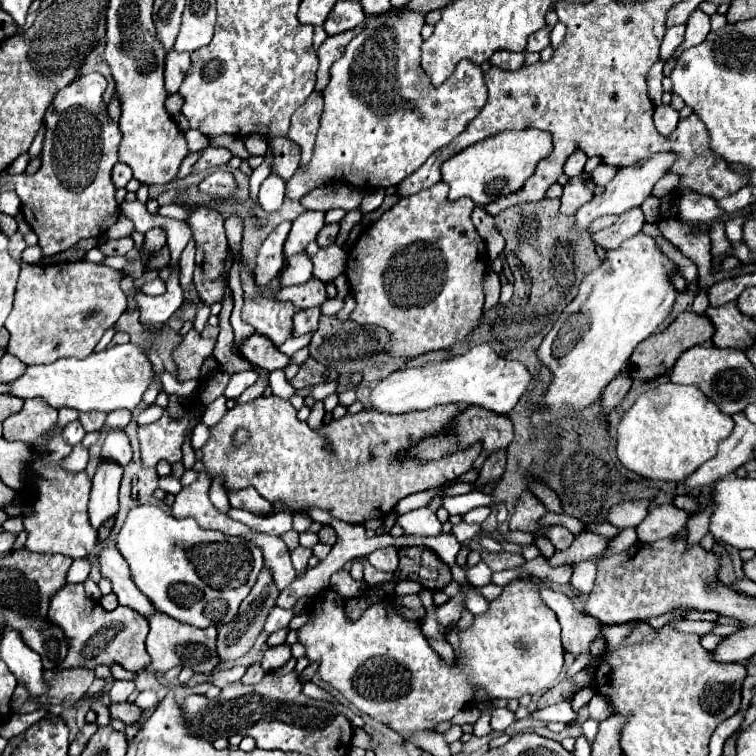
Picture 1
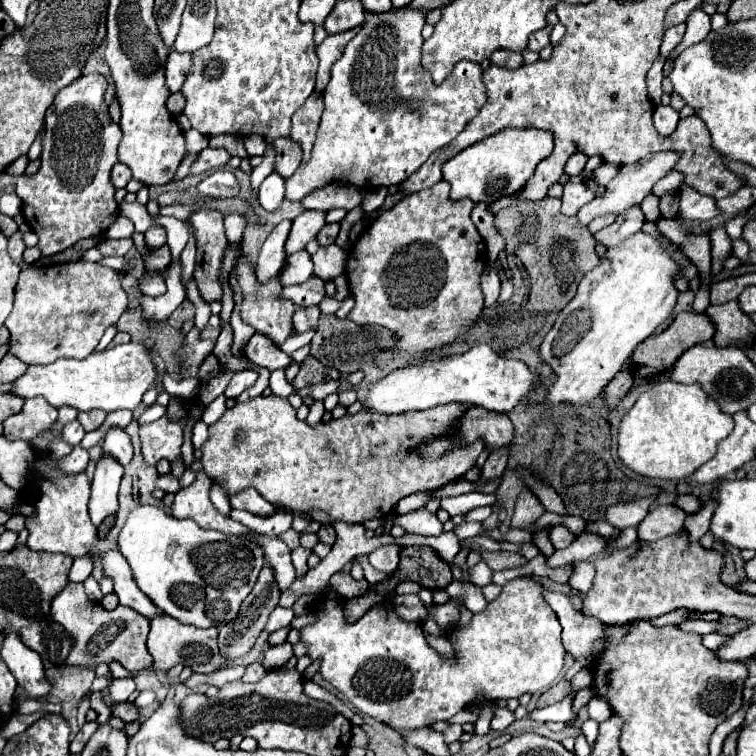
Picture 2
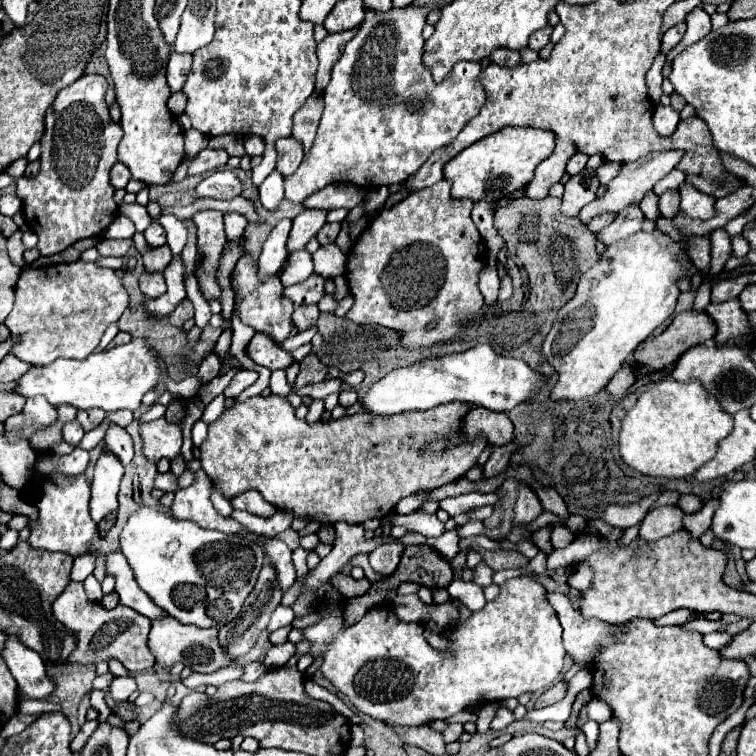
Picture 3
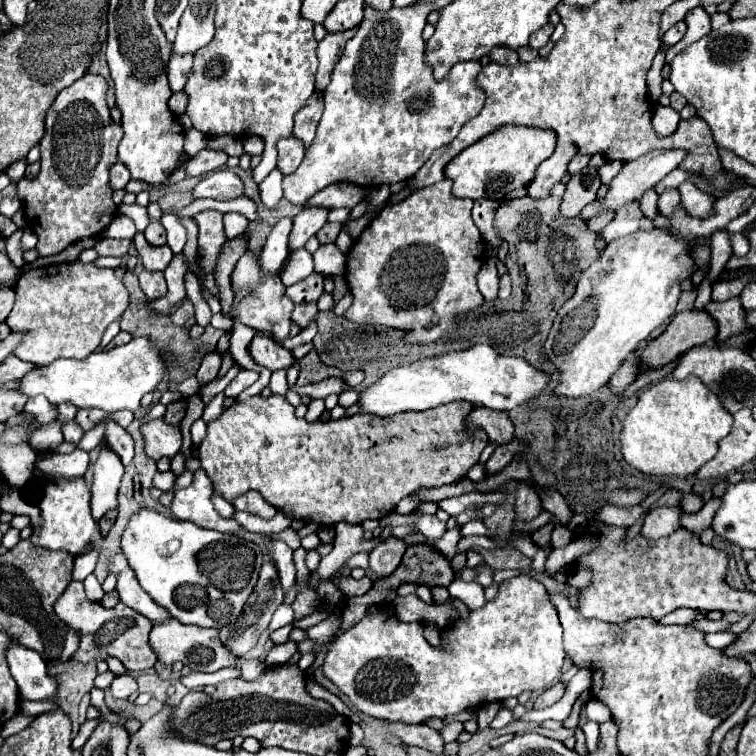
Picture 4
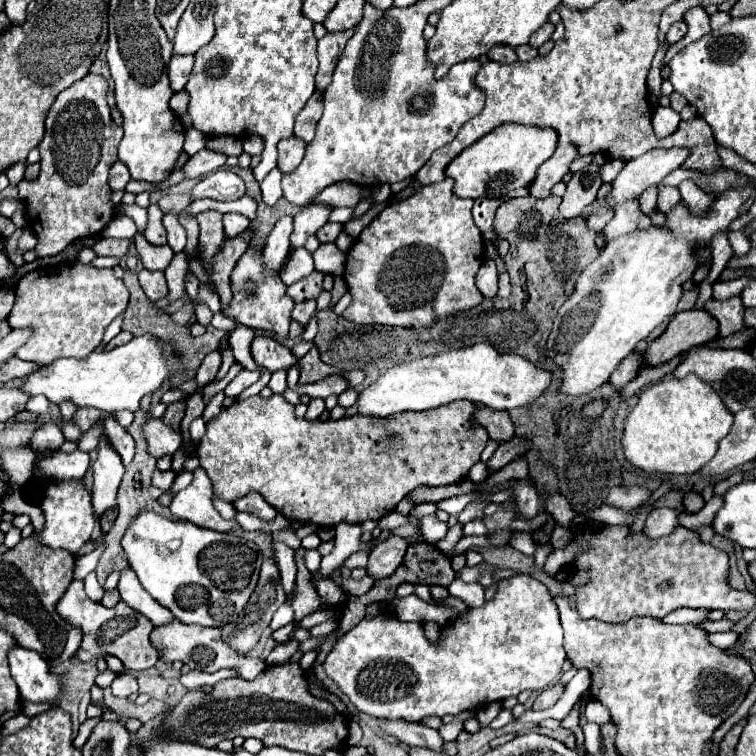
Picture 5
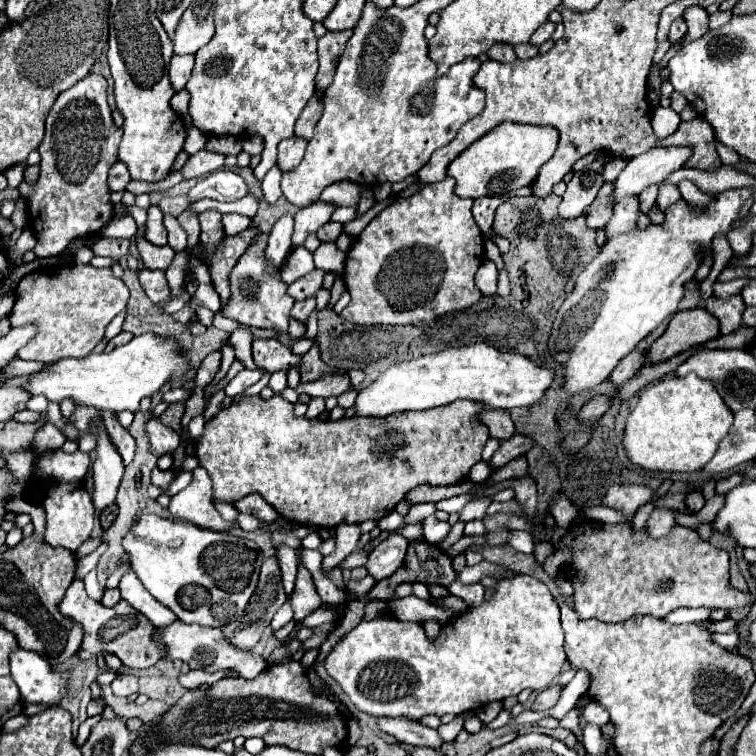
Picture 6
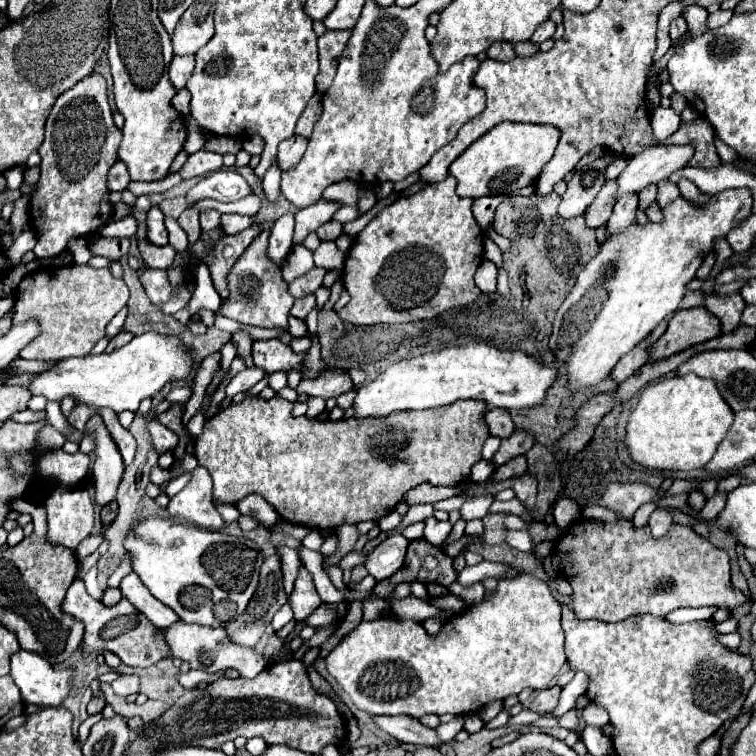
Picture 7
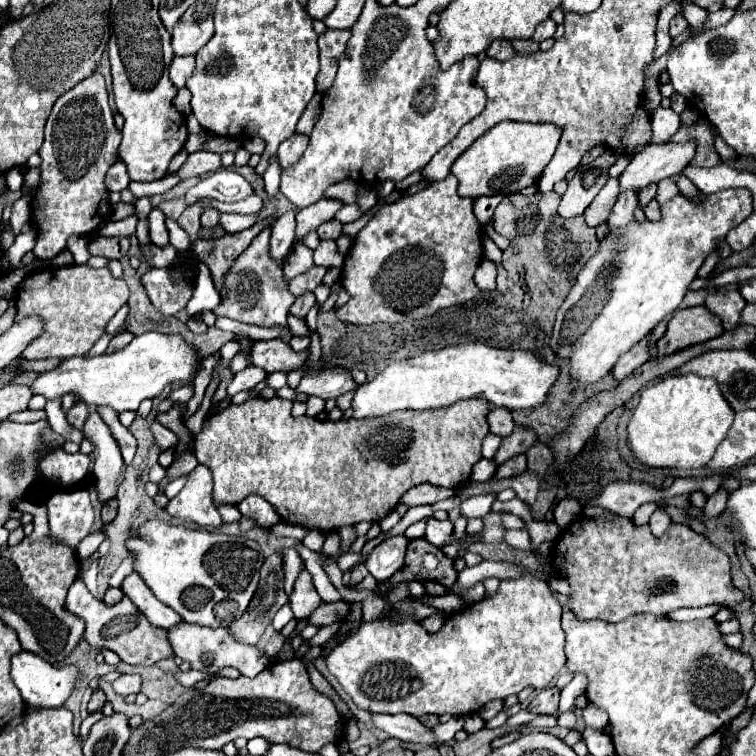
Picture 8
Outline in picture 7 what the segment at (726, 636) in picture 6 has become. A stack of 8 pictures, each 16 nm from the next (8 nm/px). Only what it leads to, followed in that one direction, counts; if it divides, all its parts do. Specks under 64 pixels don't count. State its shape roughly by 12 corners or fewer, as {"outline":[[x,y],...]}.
{"outline":[[738,632],[719,634],[718,641],[732,650],[738,649],[741,635]]}

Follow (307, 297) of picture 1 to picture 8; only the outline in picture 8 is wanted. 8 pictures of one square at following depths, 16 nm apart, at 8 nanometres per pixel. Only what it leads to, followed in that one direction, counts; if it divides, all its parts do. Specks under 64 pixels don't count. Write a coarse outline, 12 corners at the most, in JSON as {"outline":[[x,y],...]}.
{"outline":[[314,264],[290,280],[290,292],[300,296],[322,282],[326,268]]}

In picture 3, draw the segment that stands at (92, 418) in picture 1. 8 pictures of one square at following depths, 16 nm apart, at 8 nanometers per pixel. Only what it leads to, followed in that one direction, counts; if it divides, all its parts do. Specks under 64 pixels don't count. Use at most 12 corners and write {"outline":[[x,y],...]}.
{"outline":[[78,412],[76,416],[86,432],[96,428],[106,412]]}

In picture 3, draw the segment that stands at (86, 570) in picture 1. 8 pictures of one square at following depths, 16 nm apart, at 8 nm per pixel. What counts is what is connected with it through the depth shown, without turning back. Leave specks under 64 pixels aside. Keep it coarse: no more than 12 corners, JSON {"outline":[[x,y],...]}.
{"outline":[[98,552],[74,558],[70,578],[82,582],[92,574]]}

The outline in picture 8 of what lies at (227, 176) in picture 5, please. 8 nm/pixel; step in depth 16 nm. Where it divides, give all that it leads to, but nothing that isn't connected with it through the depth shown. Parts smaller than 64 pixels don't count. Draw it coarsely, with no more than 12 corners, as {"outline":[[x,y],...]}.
{"outline":[[218,170],[184,196],[240,202],[254,194],[234,170]]}

